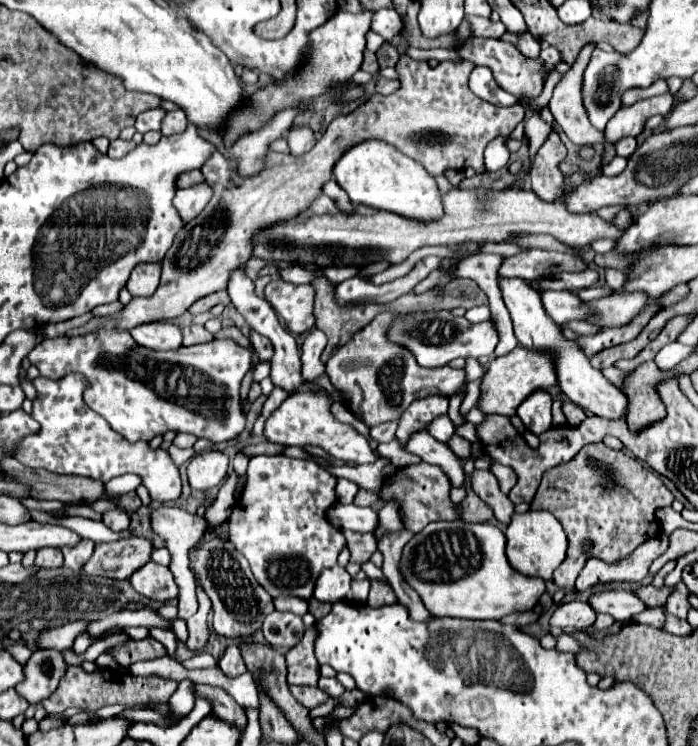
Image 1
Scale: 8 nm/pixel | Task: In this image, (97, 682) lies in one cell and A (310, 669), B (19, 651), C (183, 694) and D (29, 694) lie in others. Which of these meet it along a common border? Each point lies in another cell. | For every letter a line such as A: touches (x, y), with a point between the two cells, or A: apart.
A: apart
B: apart
C: touches (173, 693)
D: touches (57, 686)

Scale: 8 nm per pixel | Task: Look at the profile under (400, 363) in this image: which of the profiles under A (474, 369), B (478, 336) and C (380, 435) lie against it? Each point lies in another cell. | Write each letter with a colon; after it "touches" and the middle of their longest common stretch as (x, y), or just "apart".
A: touches (465, 374)
B: touches (408, 350)
C: touches (384, 422)

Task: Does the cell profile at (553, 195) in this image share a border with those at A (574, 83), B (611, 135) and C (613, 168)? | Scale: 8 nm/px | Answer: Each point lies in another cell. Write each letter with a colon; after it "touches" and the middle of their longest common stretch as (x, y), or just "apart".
A: touches (551, 114)
B: apart
C: apart

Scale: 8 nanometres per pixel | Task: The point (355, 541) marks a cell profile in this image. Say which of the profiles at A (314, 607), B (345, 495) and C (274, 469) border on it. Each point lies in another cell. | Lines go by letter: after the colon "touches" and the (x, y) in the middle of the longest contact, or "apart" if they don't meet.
A: apart
B: apart
C: touches (345, 539)

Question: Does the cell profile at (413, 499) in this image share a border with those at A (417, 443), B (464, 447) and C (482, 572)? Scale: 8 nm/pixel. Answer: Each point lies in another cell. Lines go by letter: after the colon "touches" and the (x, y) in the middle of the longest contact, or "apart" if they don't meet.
A: touches (441, 470)
B: apart
C: touches (435, 521)

